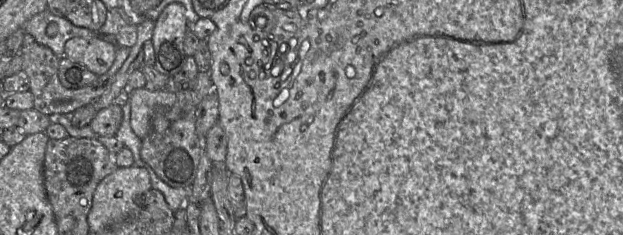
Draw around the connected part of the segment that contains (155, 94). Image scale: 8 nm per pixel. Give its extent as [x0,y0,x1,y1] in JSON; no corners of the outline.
[129,88,176,139]

